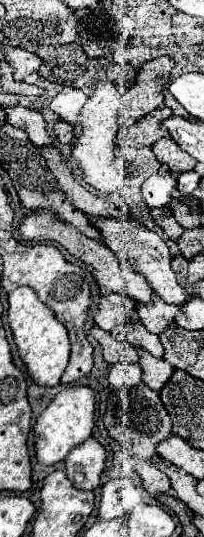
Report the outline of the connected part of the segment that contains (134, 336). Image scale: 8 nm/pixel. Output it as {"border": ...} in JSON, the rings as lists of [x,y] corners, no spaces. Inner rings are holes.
{"border":[[[128,321],[128,325],[120,325],[118,329],[114,329],[112,335],[116,339],[122,339],[126,343],[132,343],[132,345],[136,345],[140,349],[146,349],[156,359],[162,359],[164,357],[164,347],[162,347],[158,335],[150,333],[140,321]]]}

